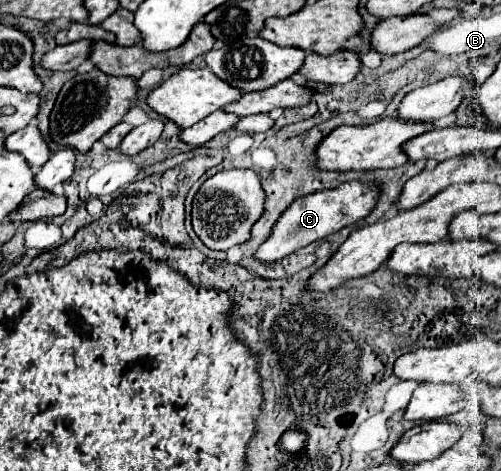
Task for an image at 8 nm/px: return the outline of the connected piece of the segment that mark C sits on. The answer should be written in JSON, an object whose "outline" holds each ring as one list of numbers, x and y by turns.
{"outline":[[345,182,337,188,331,188,331,190,321,190,321,192,315,192,315,194,309,194,309,196,303,196,299,200,295,200,283,214,281,218,277,220,275,228,273,228,273,234,267,242,261,244,261,248,255,252,255,256,263,262,275,262,275,260,281,260,289,254,293,254,295,250,315,242,315,240,321,240,361,218,365,218,371,208,375,206,377,202,377,186,373,184,361,184,361,182]]}

